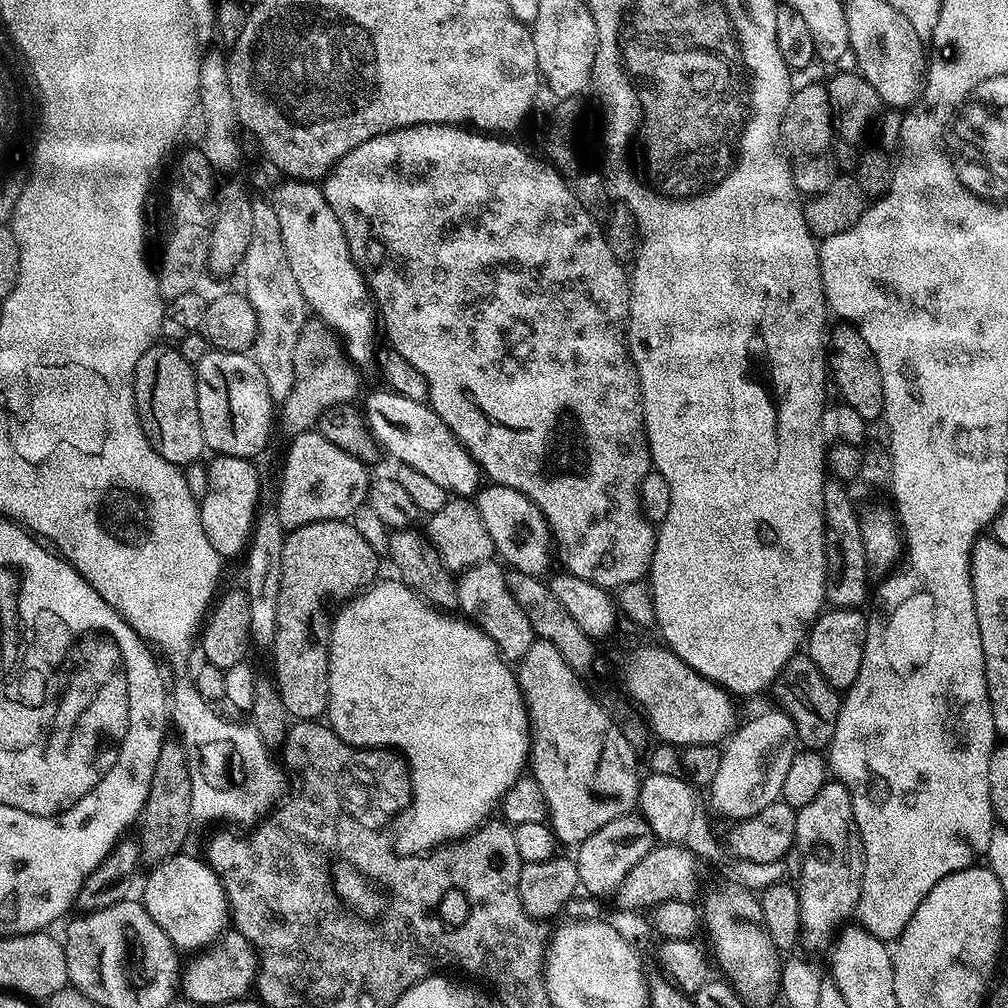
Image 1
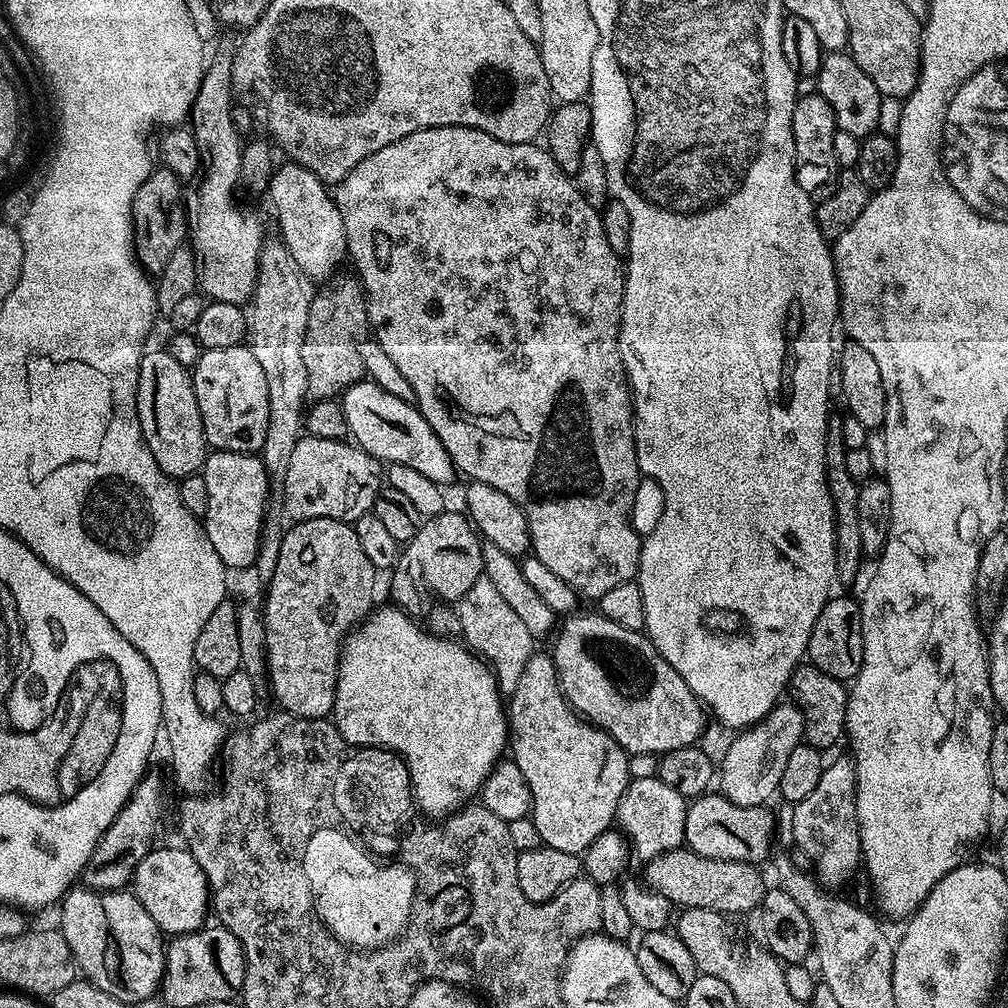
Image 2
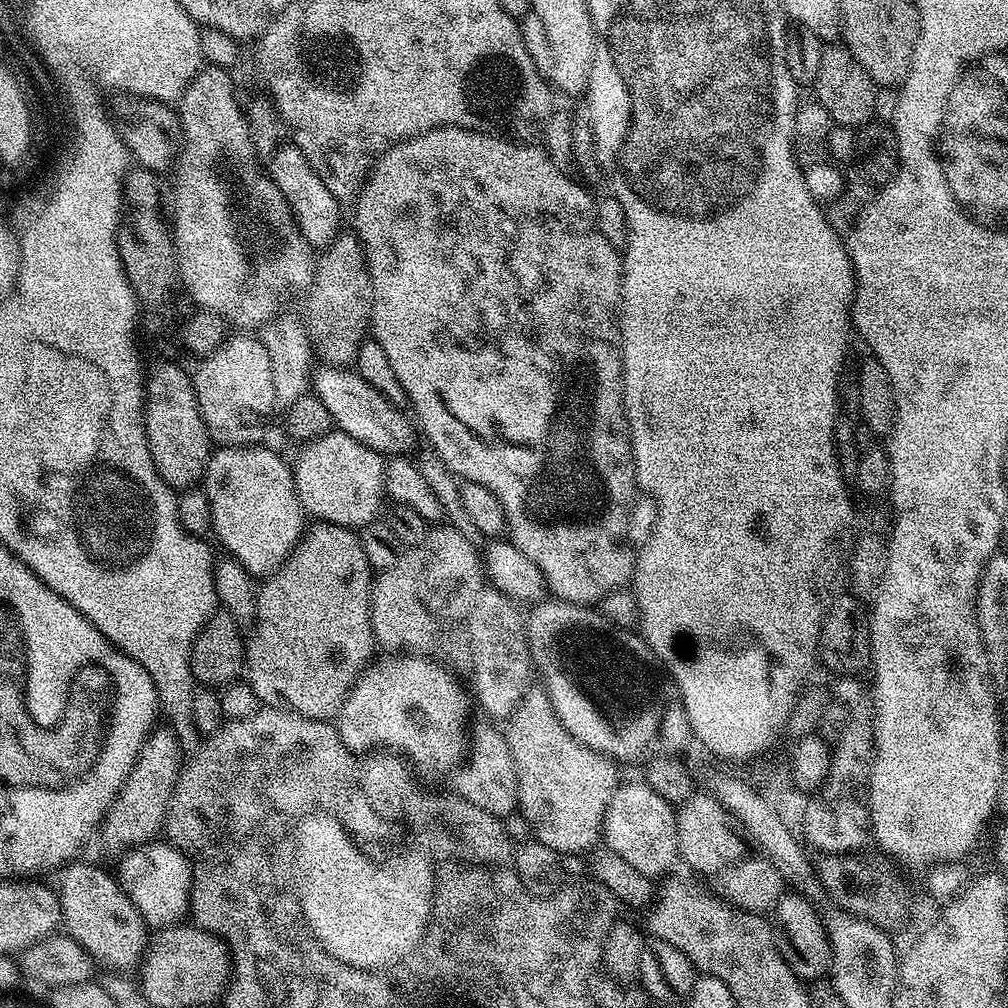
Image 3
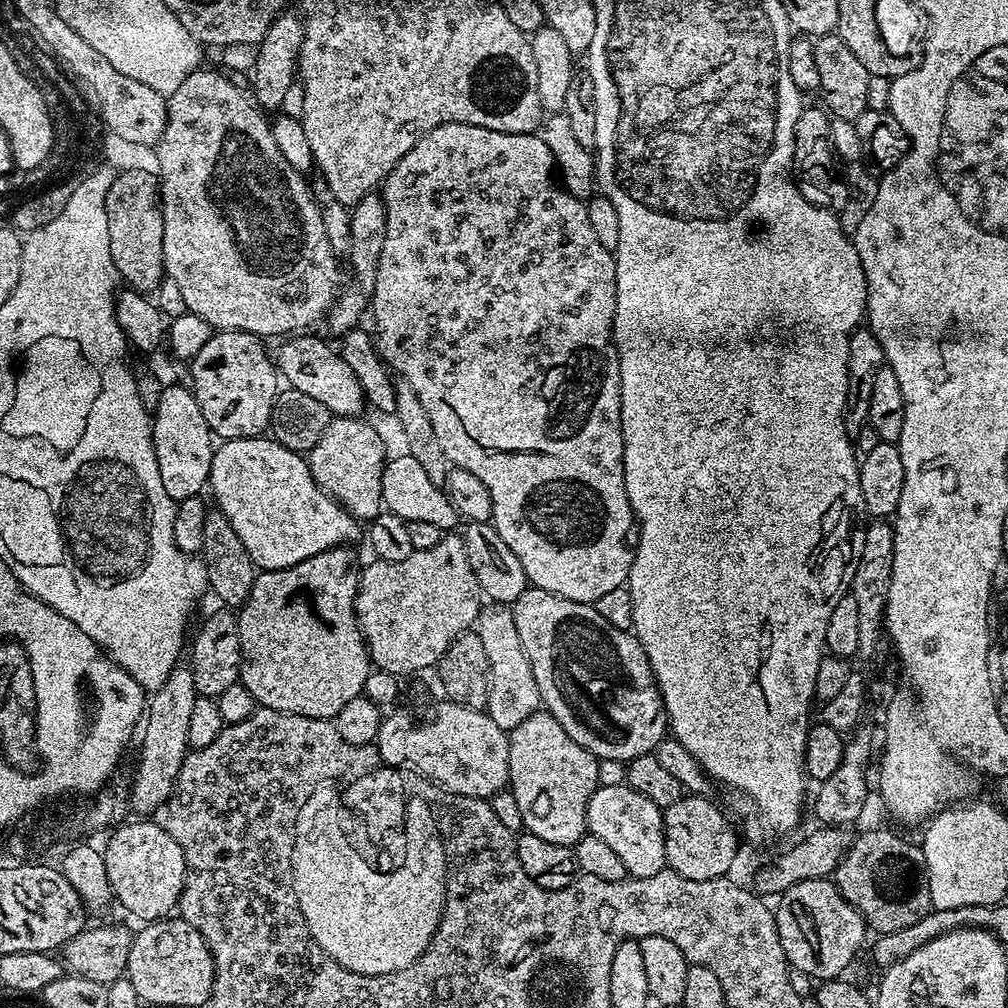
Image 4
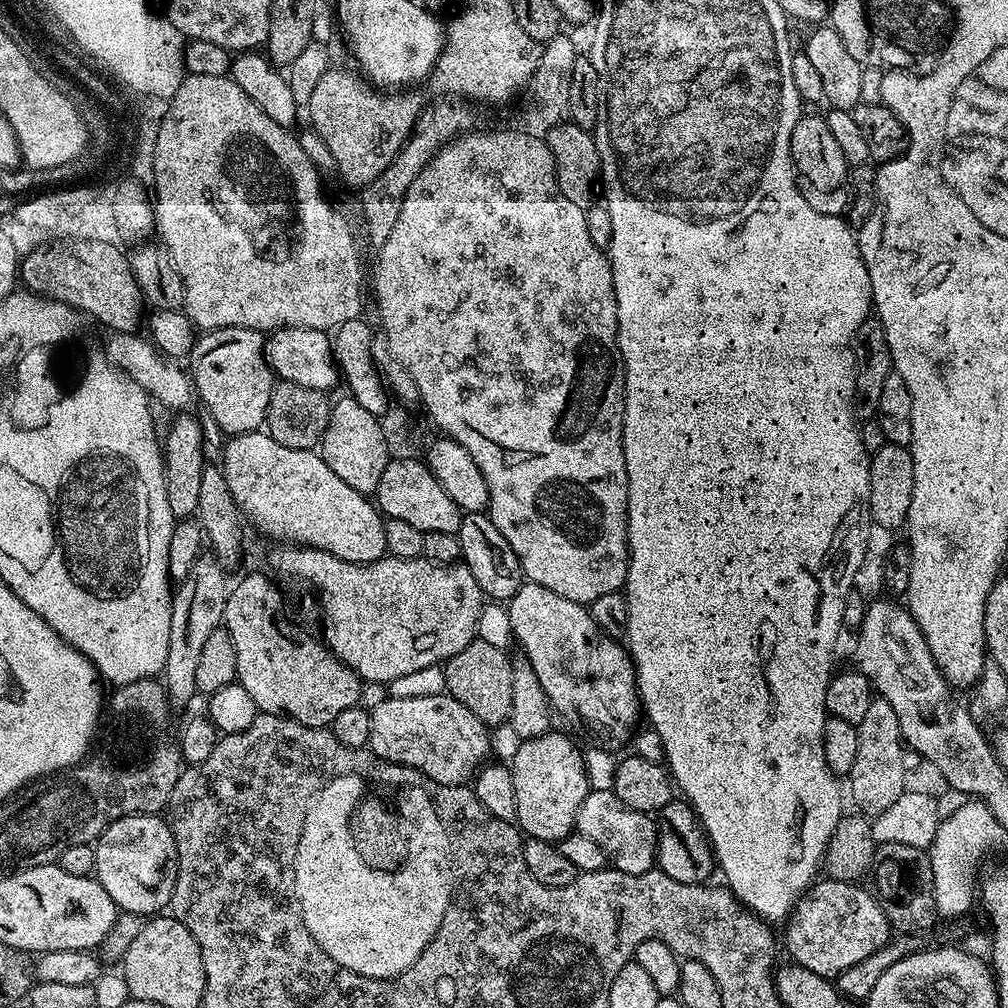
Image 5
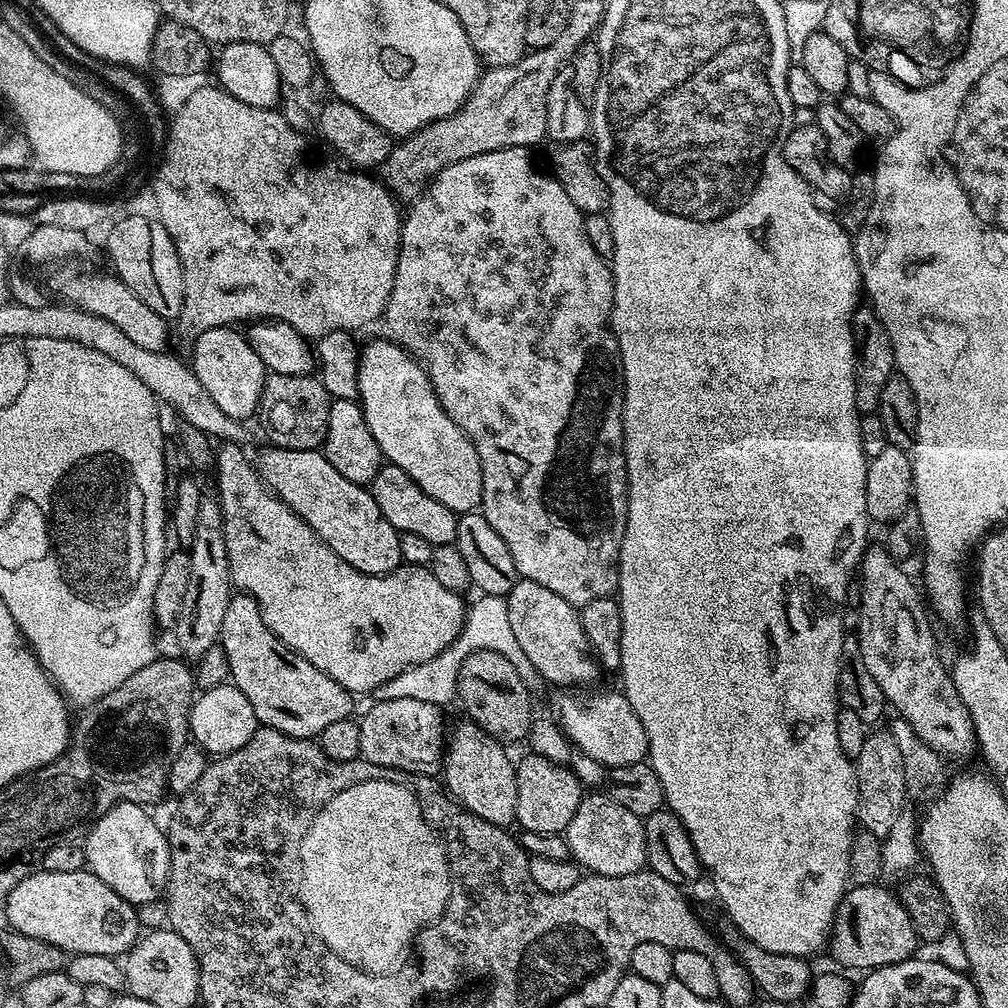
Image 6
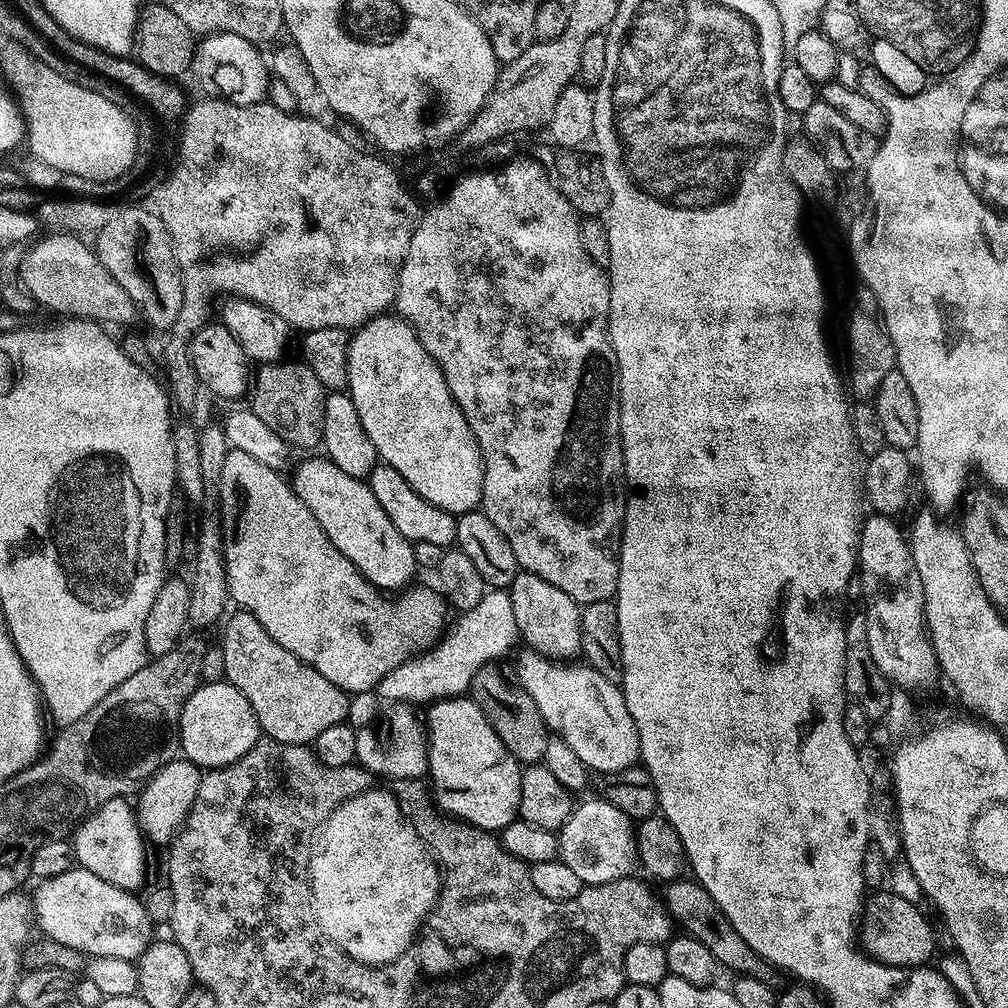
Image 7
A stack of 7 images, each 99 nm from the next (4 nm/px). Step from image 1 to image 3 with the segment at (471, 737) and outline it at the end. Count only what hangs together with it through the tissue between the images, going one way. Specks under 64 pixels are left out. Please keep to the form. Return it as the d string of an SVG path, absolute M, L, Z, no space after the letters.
M424 654L385 657L369 663L342 702L340 715L334 720L342 742L353 754L364 754L381 746L401 748L396 750L403 753L414 768L416 763L417 773L425 772L428 776L455 773L470 747L470 696L456 681L459 680L457 673L439 659L427 660Z

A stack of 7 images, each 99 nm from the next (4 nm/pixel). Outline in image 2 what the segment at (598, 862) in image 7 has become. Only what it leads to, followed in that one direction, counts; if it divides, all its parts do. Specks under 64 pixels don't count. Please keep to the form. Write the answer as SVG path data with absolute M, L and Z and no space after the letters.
M659 775L636 778L629 783L622 794L616 811L615 823L626 837L631 851L641 856L644 862L658 858L684 844L686 834L686 814L689 801L674 786L666 786Z

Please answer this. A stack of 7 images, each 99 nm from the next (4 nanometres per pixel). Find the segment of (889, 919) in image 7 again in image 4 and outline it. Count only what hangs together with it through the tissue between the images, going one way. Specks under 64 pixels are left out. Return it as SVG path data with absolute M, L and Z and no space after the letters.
M831 879L803 880L790 886L780 893L774 911L778 938L789 965L797 973L813 976L816 982L843 977L864 944L866 925L862 914L844 900Z

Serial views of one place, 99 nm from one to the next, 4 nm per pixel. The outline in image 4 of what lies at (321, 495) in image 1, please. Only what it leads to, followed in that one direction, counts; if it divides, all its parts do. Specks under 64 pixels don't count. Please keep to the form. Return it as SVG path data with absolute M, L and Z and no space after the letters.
M338 416L326 426L326 434L306 459L320 489L333 496L357 521L370 522L382 511L382 470L386 463L384 440L372 424L360 416Z

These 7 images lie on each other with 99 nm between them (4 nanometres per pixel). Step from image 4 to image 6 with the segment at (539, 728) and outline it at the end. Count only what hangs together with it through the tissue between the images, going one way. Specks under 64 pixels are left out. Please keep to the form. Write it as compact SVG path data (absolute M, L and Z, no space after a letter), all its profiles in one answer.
M528 754L524 761L516 764L518 806L515 823L521 824L519 827L523 831L563 833L570 826L570 818L574 818L582 799L580 780L572 770L535 754Z

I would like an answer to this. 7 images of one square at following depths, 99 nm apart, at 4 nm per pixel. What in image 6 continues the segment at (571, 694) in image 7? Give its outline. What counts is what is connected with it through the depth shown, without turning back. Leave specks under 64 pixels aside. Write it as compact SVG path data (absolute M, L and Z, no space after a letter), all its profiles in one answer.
M623 691L600 692L597 696L590 697L585 704L576 696L560 696L556 700L556 712L565 736L579 751L581 748L590 759L605 764L605 769L611 770L618 766L642 764L647 761L646 730L638 714L634 714L634 706L630 706Z

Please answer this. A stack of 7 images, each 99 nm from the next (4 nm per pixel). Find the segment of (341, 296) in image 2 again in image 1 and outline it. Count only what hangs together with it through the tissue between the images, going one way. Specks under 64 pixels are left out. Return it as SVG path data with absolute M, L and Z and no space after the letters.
M316 322L309 323L301 330L296 343L294 357L294 382L292 390L281 403L278 412L278 428L291 438L311 431L332 406L351 403L356 397L359 372L349 360L347 351L337 337L325 326Z

